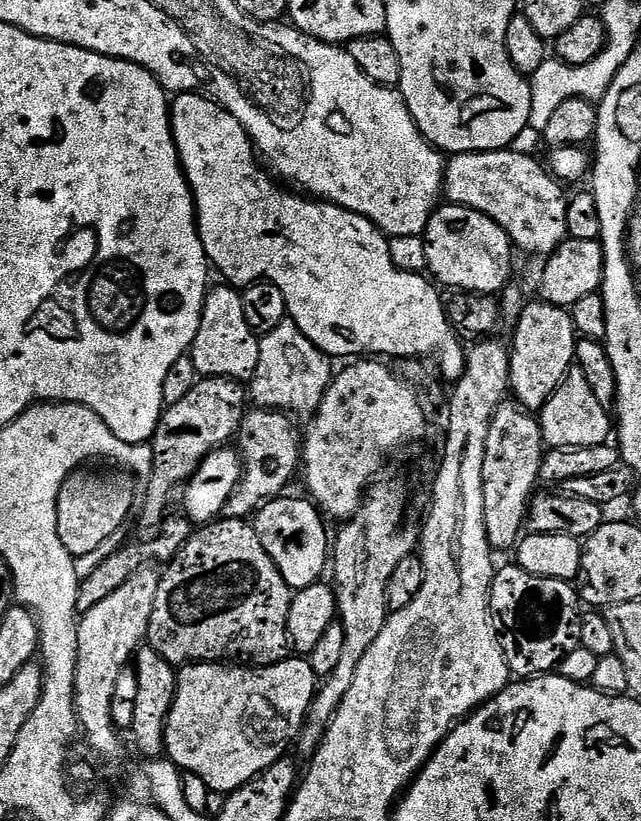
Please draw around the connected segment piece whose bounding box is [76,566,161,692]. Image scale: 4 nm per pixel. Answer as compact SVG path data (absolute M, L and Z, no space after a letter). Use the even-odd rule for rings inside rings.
M152 566L140 568L126 583L118 586L110 598L102 598L98 606L79 617L76 692L84 692L88 680L92 680L96 672L104 672L100 680L108 680L108 676L118 676L123 668L133 663L138 649L145 643L154 598L158 598L161 573L154 569Z

